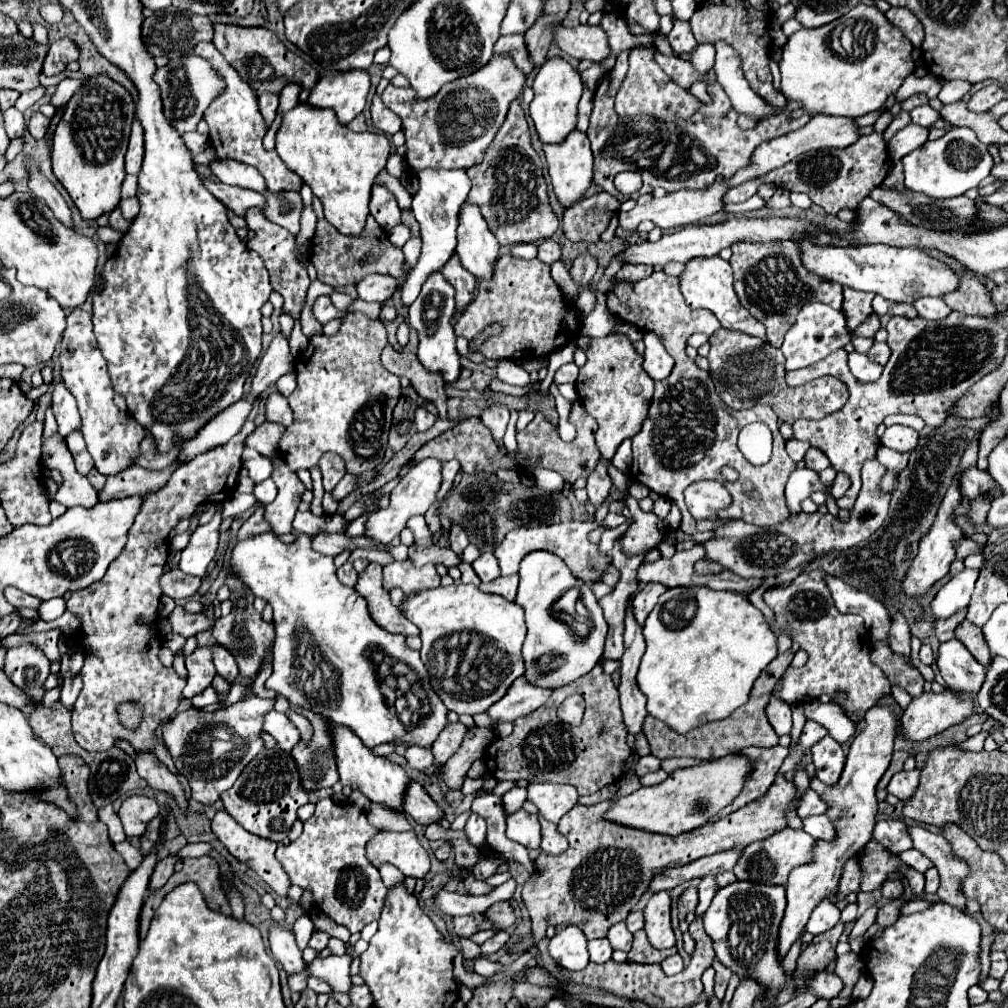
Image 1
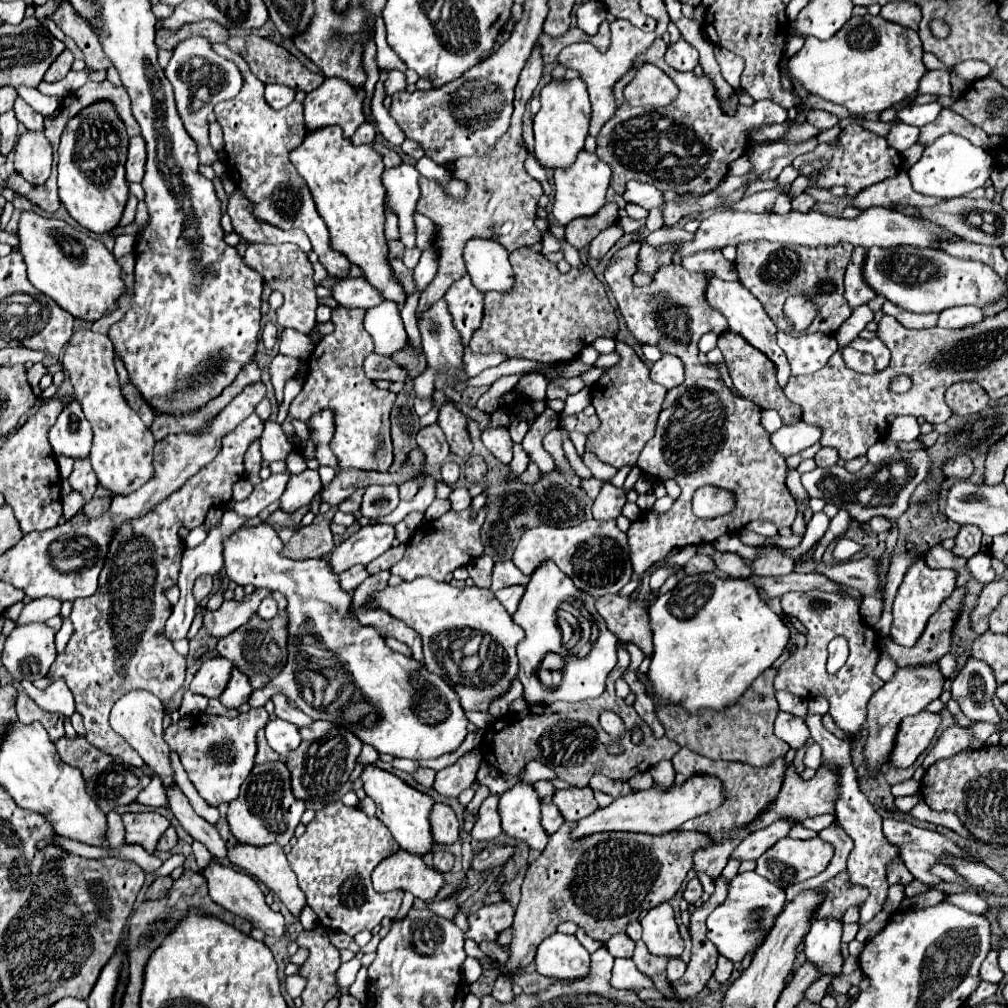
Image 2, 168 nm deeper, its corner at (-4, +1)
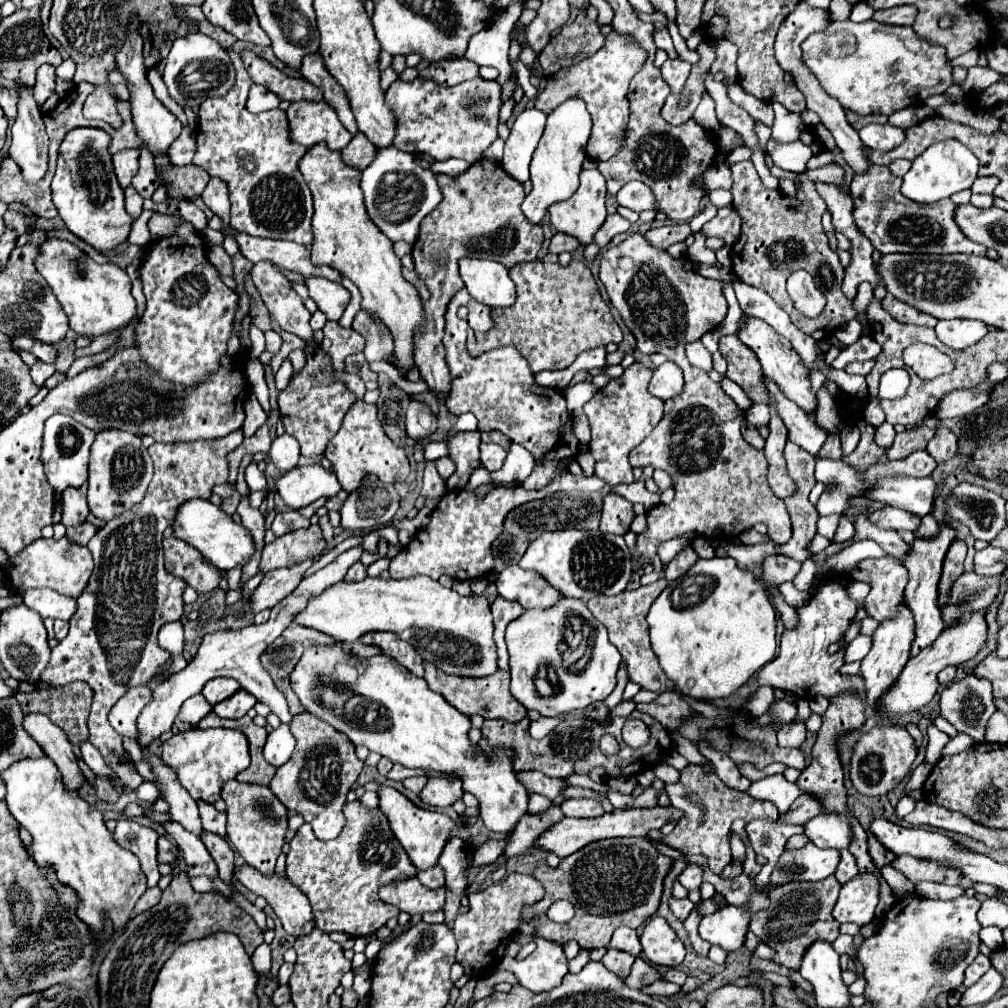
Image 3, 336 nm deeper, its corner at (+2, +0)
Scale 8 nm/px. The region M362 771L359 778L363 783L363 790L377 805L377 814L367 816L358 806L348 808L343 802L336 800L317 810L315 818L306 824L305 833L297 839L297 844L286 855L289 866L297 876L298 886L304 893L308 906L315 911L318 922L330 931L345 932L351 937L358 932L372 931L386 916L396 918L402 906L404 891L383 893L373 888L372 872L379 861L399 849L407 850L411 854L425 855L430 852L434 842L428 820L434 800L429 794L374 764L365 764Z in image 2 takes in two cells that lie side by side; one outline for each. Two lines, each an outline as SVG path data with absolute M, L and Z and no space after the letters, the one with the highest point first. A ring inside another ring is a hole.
M365 764L362 771L359 778L363 783L363 790L377 805L377 818L389 828L400 849L407 850L411 854L425 855L429 853L434 842L428 820L434 804L433 798L421 788L410 786L392 772L386 772L374 764Z
M336 800L317 810L315 818L306 824L305 833L297 839L297 844L286 857L297 876L298 886L304 893L308 906L318 917L318 922L330 931L341 931L354 937L358 932L372 931L386 916L391 919L397 917L404 891L377 892L373 888L372 872L380 860L399 849L400 846L391 835L391 831L377 815L367 816L358 806L348 808L343 802Z

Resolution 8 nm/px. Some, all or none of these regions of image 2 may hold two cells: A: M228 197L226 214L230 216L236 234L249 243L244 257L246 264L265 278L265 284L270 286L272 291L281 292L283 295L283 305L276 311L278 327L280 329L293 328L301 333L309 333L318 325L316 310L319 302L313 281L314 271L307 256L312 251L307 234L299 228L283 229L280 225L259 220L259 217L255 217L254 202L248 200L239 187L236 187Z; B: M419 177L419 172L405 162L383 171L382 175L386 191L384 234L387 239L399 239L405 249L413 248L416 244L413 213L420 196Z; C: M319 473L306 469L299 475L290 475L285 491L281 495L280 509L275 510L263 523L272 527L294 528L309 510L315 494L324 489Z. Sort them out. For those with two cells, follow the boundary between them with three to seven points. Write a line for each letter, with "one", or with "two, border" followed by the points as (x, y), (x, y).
A: two, border (249, 243), (259, 240), (272, 243), (295, 243), (307, 253)
B: two, border (385, 205), (397, 217), (398, 238)
C: two, border (308, 505), (301, 506), (291, 513), (280, 509)

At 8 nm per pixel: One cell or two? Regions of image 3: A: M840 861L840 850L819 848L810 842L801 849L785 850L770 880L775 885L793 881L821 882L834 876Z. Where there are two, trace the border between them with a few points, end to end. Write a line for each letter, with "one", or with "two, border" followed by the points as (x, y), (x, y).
A: one

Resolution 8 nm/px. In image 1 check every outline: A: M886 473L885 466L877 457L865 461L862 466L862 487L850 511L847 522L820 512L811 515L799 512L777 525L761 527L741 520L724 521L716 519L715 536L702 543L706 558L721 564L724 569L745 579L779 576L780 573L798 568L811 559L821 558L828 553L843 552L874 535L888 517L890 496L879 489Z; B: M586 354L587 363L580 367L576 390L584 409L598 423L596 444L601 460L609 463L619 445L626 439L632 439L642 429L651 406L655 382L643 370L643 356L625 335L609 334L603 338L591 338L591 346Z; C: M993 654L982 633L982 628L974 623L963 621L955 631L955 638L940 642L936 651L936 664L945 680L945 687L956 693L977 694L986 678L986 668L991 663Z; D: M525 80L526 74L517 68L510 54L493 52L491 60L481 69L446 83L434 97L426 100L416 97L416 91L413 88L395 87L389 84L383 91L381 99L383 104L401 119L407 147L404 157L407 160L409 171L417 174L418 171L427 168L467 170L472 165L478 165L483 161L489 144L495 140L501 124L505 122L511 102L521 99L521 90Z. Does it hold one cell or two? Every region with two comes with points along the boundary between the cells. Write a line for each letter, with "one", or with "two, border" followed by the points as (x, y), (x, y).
A: one
B: one
C: two, border (955, 638), (970, 653), (985, 668)
D: one

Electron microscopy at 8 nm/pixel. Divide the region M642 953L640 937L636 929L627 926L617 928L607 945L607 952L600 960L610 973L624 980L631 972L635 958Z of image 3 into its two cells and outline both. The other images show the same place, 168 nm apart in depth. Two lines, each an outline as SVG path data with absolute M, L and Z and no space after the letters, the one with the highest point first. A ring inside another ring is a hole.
M627 926L617 928L611 937L611 942L607 945L607 950L629 953L638 958L642 953L642 946L637 930Z
M607 950L605 956L601 958L600 963L603 964L610 973L613 973L614 976L624 980L629 976L635 958L636 957L633 957L633 955L629 953Z

